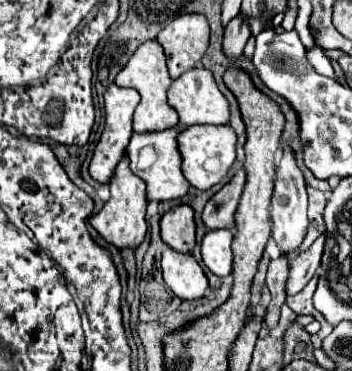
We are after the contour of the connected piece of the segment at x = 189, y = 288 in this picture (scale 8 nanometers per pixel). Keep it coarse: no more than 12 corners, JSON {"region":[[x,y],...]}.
{"region":[[167,248],[165,284],[181,300],[205,296],[209,282],[191,254]]}

